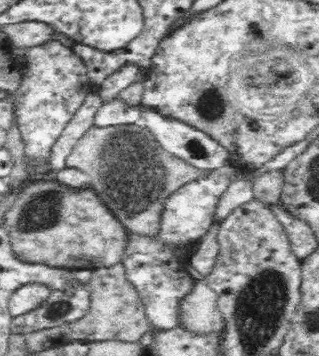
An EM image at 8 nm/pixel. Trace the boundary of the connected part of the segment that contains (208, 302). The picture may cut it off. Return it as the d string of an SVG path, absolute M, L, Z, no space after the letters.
M205 279L197 280L192 294L181 302L181 327L187 328L191 332L222 332L224 320L217 308L217 303L217 292L208 287Z

